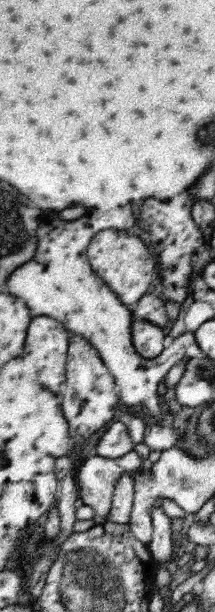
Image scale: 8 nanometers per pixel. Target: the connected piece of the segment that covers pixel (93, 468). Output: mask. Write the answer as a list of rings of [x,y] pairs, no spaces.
[[[131,451],[116,460],[92,456],[76,466],[78,494],[83,504],[94,509],[95,524],[106,522],[110,512],[113,492],[117,480],[124,472],[139,472],[142,469],[142,458]]]

